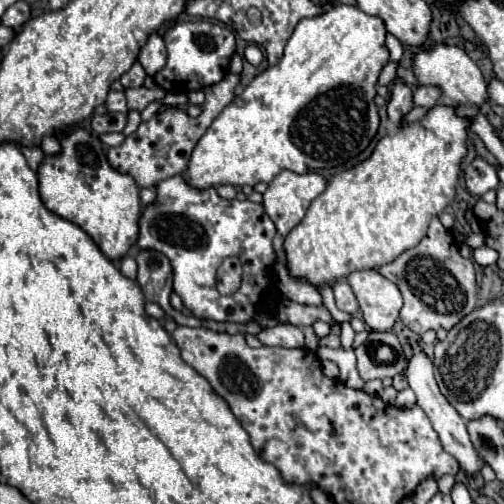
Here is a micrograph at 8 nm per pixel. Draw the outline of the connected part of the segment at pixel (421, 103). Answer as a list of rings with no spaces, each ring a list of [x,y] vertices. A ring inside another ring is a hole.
[[[418,87],[414,91],[412,101],[414,101],[416,107],[434,107],[438,103],[440,95],[442,95],[440,89],[434,89],[434,87]]]

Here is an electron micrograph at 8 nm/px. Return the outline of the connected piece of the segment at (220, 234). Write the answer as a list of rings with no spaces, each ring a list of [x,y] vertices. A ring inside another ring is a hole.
[[[176,175],[170,179],[160,181],[158,185],[158,199],[142,211],[140,217],[140,237],[138,247],[142,249],[156,249],[162,251],[174,271],[174,291],[180,295],[184,307],[198,319],[212,319],[212,321],[230,321],[230,323],[248,323],[256,319],[260,313],[270,313],[274,295],[268,285],[268,269],[274,265],[274,249],[272,239],[276,235],[276,225],[264,213],[262,203],[252,201],[238,201],[238,199],[222,199],[214,187],[210,189],[194,189],[186,183],[184,175]],[[226,257],[238,257],[246,269],[246,285],[242,285],[234,295],[220,295],[216,289],[216,269]]]

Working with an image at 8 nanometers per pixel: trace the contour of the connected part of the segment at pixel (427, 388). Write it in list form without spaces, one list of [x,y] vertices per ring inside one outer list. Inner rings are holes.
[[[408,341],[414,349],[414,355],[410,357],[408,361],[408,367],[406,367],[406,379],[410,383],[410,389],[416,393],[418,397],[418,405],[424,409],[424,413],[428,415],[428,419],[432,421],[432,427],[434,431],[440,435],[440,441],[442,441],[442,447],[446,449],[446,453],[450,453],[452,457],[456,457],[456,461],[460,463],[460,469],[468,475],[474,475],[480,471],[480,467],[484,465],[484,461],[478,461],[478,453],[474,453],[474,445],[470,445],[470,437],[466,433],[466,421],[460,417],[460,413],[446,401],[446,397],[440,393],[438,389],[438,383],[434,379],[434,365],[432,361],[428,359],[428,355],[422,351],[422,347],[414,341]]]

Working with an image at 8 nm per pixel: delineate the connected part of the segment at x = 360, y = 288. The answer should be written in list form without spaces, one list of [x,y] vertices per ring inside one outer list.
[[[378,269],[354,271],[346,281],[354,289],[366,325],[374,331],[388,331],[396,323],[402,307],[398,287],[392,281],[386,281]]]

